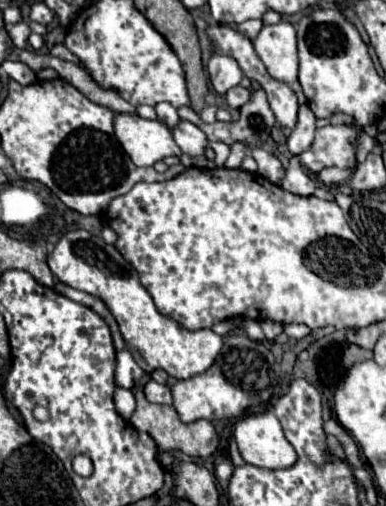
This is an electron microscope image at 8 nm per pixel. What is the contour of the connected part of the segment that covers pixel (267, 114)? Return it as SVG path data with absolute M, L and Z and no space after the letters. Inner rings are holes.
M255 90L251 94L251 100L241 106L239 120L233 122L233 124L223 124L223 122L205 124L191 108L181 108L179 118L199 126L211 142L233 144L235 140L243 140L251 148L253 146L263 146L267 142L269 132L271 132L273 122L275 122L275 116L273 116L273 112L267 104L267 98L265 98L263 90Z

